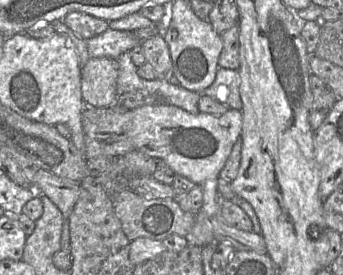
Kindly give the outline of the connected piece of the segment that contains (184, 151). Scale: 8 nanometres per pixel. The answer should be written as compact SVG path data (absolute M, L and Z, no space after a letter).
M167 103L144 105L133 110L131 120L126 122L124 135L138 150L154 159L162 159L177 175L190 179L202 191L203 203L195 214L194 225L186 235L191 245L204 247L217 243L214 238L211 219L219 213L219 173L225 165L232 146L241 136L243 117L241 110L229 109L220 116L207 113L191 114Z

